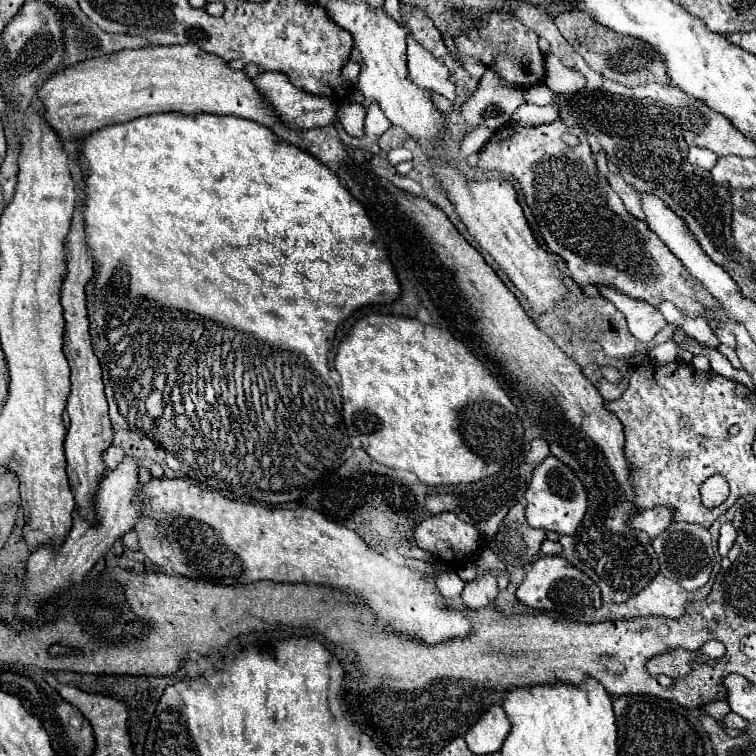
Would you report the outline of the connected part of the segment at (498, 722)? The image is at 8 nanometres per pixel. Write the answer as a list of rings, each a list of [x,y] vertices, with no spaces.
[[[490,706],[480,720],[466,732],[466,744],[474,754],[490,754],[498,752],[508,736],[510,722],[502,710],[502,706]]]

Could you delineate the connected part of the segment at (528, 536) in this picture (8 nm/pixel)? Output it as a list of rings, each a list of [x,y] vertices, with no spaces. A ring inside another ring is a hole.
[[[516,504],[510,508],[508,518],[504,520],[504,528],[498,534],[498,540],[506,544],[502,546],[504,562],[514,568],[524,568],[532,564],[532,560],[540,554],[540,546],[546,540],[546,532],[528,526],[524,518],[524,508],[518,508]],[[506,528],[512,528],[514,534],[506,534]]]

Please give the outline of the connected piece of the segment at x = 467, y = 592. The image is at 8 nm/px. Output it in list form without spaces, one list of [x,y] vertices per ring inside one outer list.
[[[482,572],[478,574],[472,582],[468,582],[462,590],[462,598],[464,604],[468,608],[484,608],[484,606],[492,606],[494,598],[498,594],[498,584],[496,584],[496,576],[492,576],[490,572]]]

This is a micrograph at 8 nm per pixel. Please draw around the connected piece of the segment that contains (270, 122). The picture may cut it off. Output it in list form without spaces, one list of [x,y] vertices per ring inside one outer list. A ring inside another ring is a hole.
[[[194,44],[150,46],[98,56],[56,72],[36,96],[46,106],[46,122],[60,134],[62,142],[154,112],[232,114],[268,126],[276,134],[284,130],[274,110],[242,70],[232,70],[222,58],[202,52]]]

